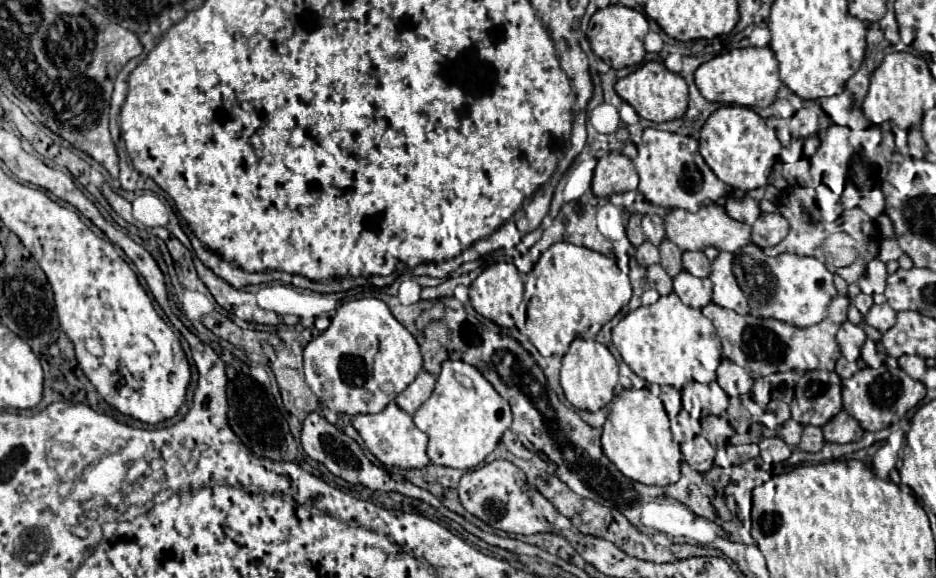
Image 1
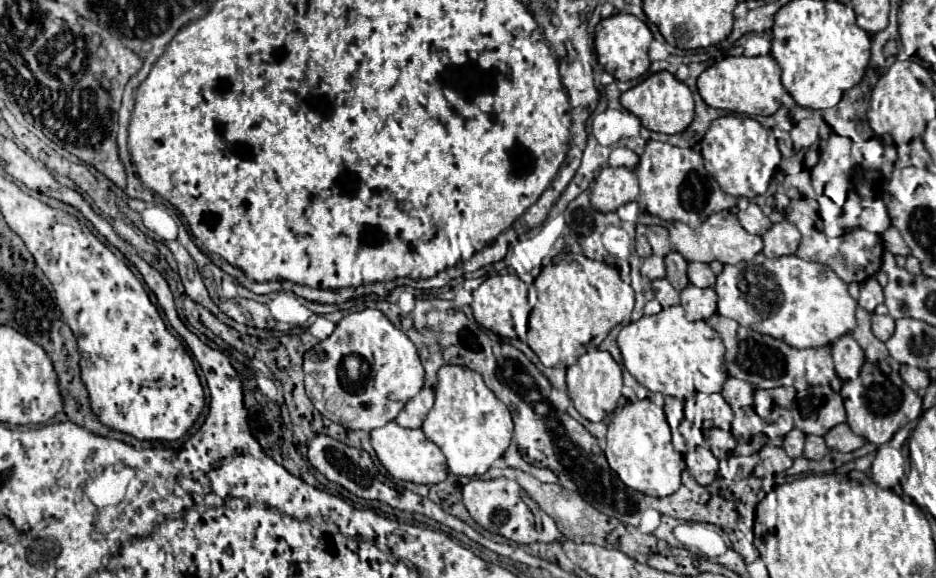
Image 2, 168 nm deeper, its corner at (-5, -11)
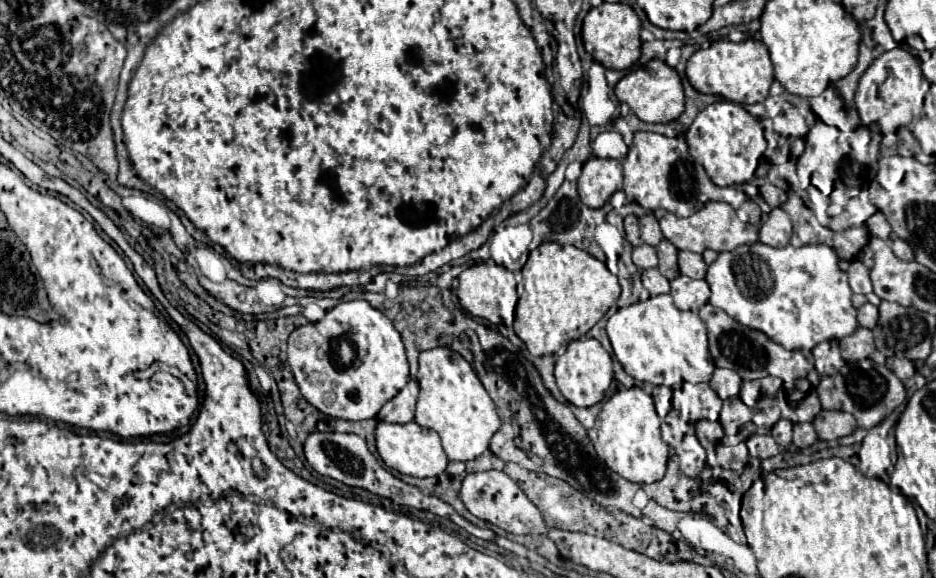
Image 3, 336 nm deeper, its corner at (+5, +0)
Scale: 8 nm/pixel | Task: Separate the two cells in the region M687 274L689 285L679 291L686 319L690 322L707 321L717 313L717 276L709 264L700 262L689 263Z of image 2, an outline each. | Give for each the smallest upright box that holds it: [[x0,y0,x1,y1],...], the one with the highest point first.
[[687,262,717,288],[679,284,718,321]]

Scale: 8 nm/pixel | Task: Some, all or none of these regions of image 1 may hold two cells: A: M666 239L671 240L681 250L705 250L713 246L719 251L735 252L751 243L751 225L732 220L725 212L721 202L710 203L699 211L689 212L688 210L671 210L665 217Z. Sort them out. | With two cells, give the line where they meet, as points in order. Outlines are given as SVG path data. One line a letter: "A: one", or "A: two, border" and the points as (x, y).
A: one

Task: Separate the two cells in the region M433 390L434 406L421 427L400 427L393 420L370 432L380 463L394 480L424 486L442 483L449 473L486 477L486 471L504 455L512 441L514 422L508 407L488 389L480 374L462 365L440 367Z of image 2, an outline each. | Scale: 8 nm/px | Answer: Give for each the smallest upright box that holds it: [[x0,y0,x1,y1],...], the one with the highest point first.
[[419,365,514,477],[370,420,450,486]]

